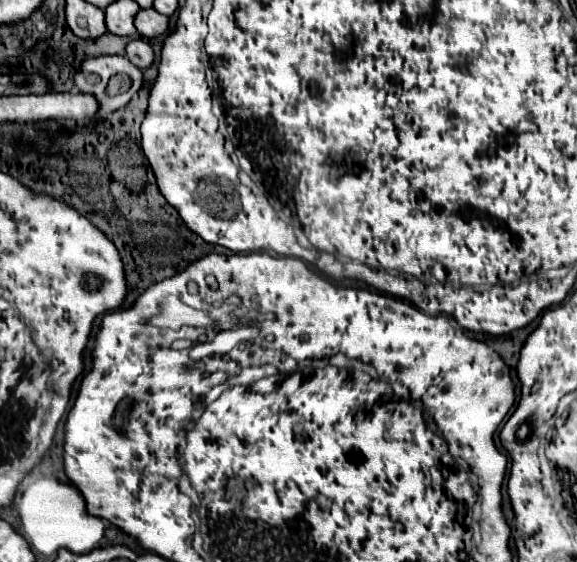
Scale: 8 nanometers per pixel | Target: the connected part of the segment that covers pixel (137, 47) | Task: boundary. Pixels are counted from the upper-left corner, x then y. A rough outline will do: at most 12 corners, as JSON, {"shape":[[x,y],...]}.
{"shape":[[135,39],[127,45],[127,59],[139,69],[155,59],[149,43]]}

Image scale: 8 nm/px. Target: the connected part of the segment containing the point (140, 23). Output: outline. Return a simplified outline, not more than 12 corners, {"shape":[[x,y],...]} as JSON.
{"shape":[[143,9],[135,19],[147,39],[169,31],[169,17]]}

